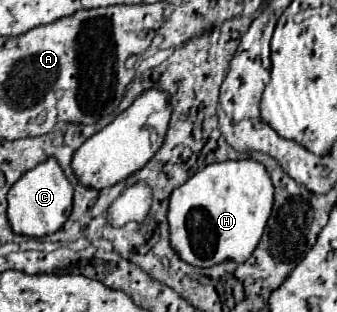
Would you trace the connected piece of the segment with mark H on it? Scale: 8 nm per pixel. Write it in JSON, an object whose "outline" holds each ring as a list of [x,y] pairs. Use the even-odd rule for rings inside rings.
{"outline":[[[242,159],[206,165],[170,195],[170,245],[182,261],[194,267],[212,267],[226,259],[242,263],[256,249],[272,203],[274,187],[262,163]]]}

